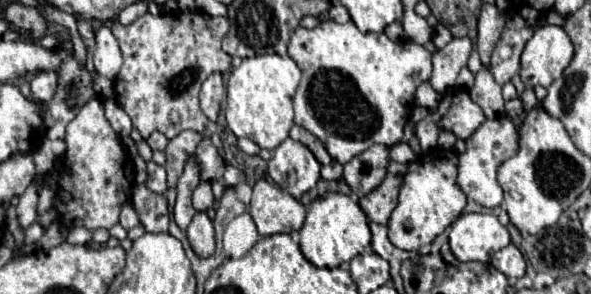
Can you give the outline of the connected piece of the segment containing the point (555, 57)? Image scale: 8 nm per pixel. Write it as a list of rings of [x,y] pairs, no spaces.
[[[544,24],[538,30],[534,30],[534,36],[526,42],[520,62],[520,78],[528,88],[546,88],[562,76],[572,56],[574,46],[564,28]]]

